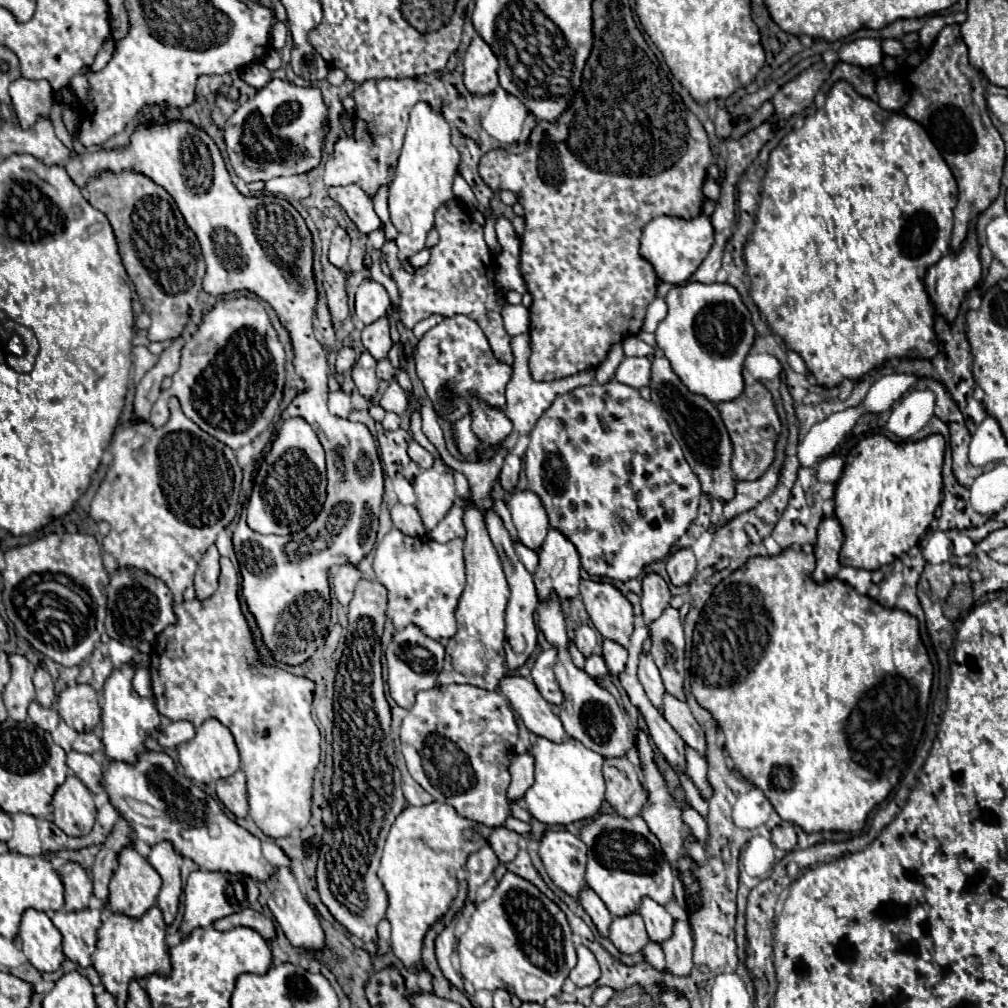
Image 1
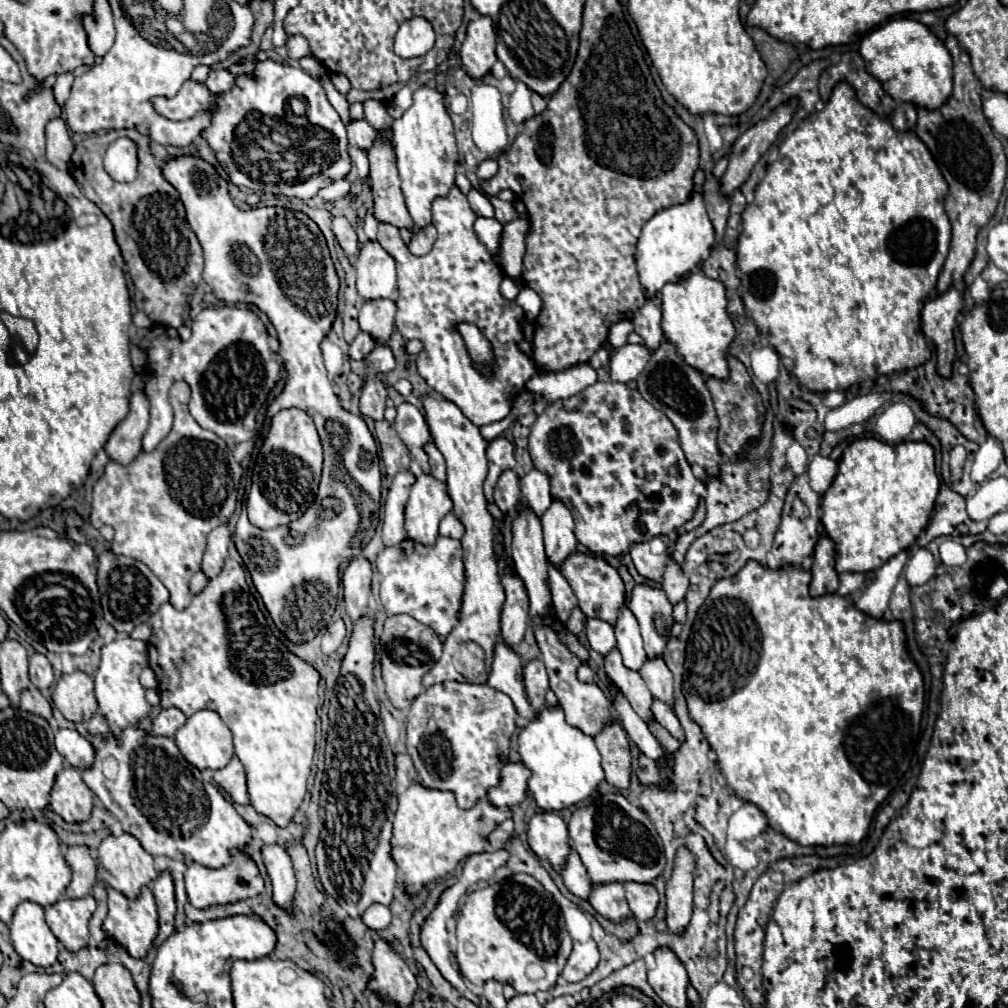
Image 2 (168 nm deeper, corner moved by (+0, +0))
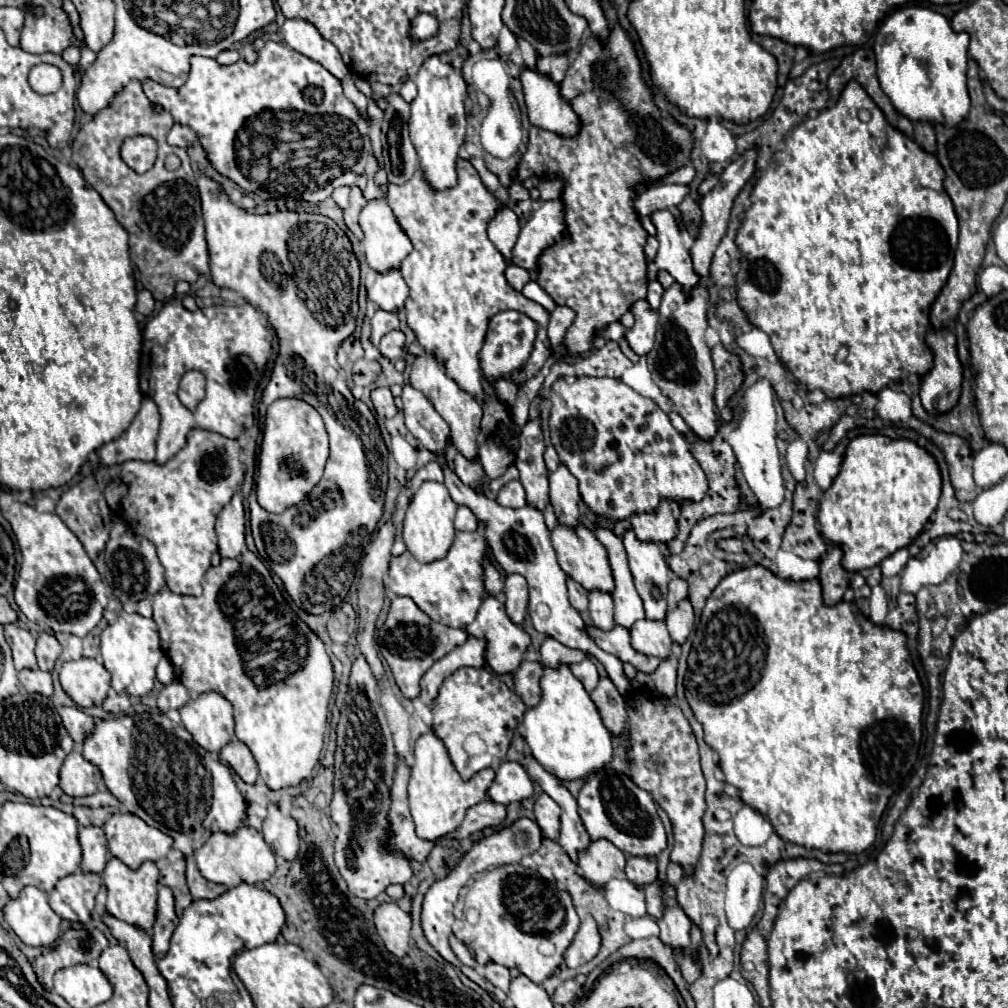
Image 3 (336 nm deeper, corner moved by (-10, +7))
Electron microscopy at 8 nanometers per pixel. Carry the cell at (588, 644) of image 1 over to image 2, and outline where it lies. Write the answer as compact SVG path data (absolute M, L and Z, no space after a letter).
M576 608L576 610L572 612L572 616L570 616L568 628L570 628L570 632L572 632L574 636L580 636L580 632L584 630L584 626L586 626L586 616L582 614L580 608Z

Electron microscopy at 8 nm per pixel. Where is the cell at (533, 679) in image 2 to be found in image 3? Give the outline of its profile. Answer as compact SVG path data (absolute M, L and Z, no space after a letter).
M522 661L514 671L514 693L526 707L534 707L540 701L540 673L542 663Z

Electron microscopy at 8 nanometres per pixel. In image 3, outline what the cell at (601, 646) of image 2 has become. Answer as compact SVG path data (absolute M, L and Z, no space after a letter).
M600 589L588 591L588 611L590 611L590 617L596 627L612 629L612 625L614 625L612 609L614 609L614 603L612 603L610 593L604 593Z

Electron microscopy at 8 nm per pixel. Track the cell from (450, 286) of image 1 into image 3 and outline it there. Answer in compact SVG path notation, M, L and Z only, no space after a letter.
M458 159L458 183L454 187L436 191L424 179L424 171L418 169L404 185L390 183L386 199L414 245L414 251L400 265L402 277L410 289L406 299L408 327L416 333L428 353L436 353L446 365L446 373L460 385L460 389L474 397L482 395L478 353L492 315L514 309L538 323L538 337L528 365L510 379L500 379L494 385L498 399L512 407L520 385L534 377L552 355L546 337L550 313L542 305L526 299L520 291L512 289L504 277L508 263L486 233L488 223L500 209L498 199L482 183L472 163L464 159Z

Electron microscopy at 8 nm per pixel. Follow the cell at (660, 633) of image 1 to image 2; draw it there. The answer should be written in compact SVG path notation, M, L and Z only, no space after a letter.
M638 584L632 592L628 608L640 624L648 658L662 658L674 624L672 604L666 594L650 584Z

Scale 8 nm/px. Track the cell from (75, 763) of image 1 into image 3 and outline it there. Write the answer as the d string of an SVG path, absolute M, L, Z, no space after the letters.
M60 707L58 709L64 727L68 729L70 737L76 741L76 747L80 747L84 743L84 737L92 731L94 719L90 715L86 715L84 711L80 711L80 707Z

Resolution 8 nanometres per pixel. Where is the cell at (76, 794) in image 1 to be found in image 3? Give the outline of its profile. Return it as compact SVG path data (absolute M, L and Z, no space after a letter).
M72 751L72 753L66 757L66 761L64 761L64 765L62 765L62 771L60 771L60 787L62 787L62 791L64 791L66 795L70 795L70 797L92 795L92 793L98 791L98 783L100 783L100 781L102 781L100 769L98 769L96 765L92 765L90 761L86 761L80 751Z

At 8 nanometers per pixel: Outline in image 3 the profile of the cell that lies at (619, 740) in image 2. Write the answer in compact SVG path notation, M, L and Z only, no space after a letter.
M600 677L596 689L590 693L592 701L596 703L602 721L610 733L622 733L626 725L626 707L624 707L624 697L618 693L610 677Z

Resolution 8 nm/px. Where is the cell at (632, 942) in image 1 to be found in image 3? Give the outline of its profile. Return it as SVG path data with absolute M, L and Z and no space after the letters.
M608 839L590 841L590 845L578 853L578 865L582 875L594 885L606 885L612 877L624 875L626 855L614 847Z

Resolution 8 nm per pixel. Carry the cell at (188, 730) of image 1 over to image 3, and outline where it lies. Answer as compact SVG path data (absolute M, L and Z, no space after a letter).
M174 679L172 683L168 685L162 685L160 693L158 693L158 707L162 711L168 711L168 709L180 709L184 703L188 703L190 695L186 691L186 687Z

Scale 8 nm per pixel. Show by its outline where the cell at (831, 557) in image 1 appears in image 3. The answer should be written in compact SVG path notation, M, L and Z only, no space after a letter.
M832 547L826 559L820 559L820 585L822 585L822 597L826 605L836 605L842 601L846 589L848 589L848 579L846 571L842 567L842 551L838 547Z

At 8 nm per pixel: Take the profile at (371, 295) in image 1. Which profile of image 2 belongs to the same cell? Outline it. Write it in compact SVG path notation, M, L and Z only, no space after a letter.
M366 242L360 250L356 290L364 300L392 298L396 292L394 260L378 242Z

